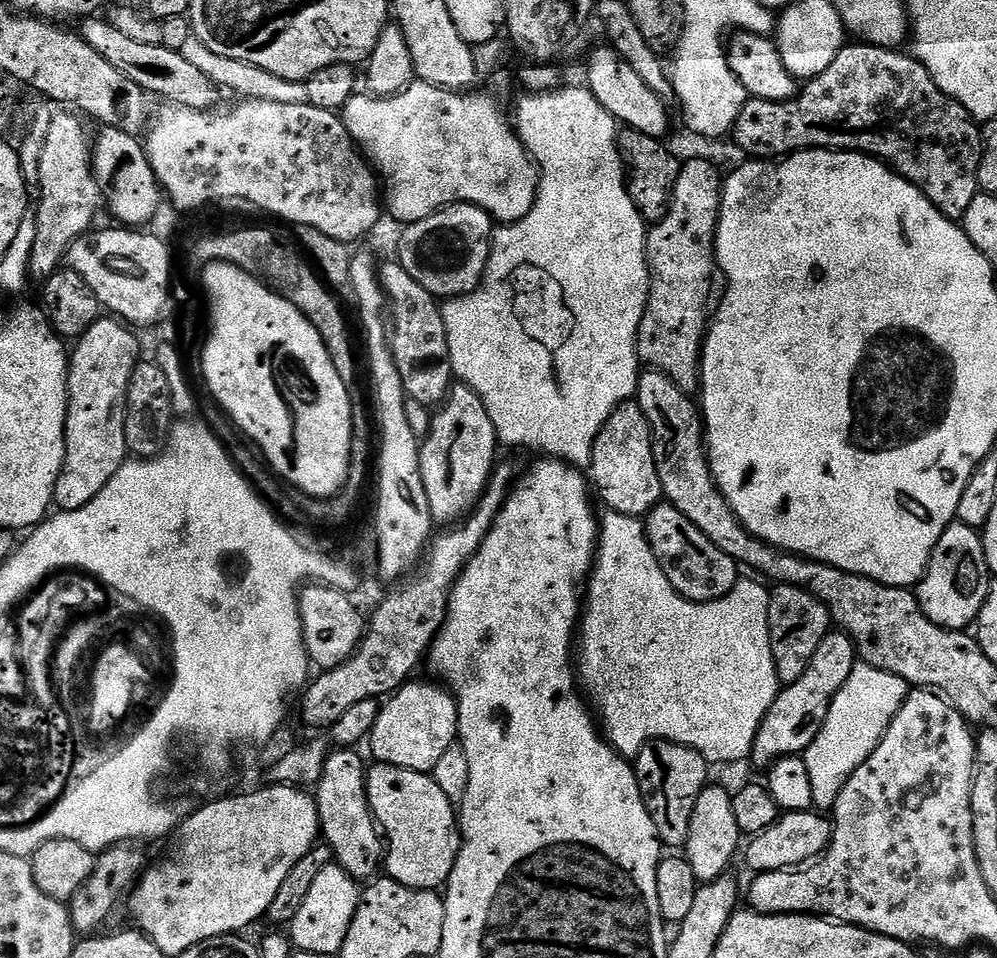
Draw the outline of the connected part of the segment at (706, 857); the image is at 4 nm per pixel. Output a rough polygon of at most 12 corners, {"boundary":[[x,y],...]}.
{"boundary":[[709,783],[682,852],[701,884],[729,871],[742,834],[733,793]]}

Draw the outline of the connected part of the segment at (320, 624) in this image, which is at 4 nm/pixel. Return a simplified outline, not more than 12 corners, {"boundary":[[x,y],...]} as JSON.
{"boundary":[[319,582],[301,587],[308,659],[342,666],[364,636],[353,598]]}

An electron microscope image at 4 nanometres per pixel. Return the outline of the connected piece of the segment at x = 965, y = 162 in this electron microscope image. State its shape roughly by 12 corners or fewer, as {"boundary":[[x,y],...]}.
{"boundary":[[845,43],[791,100],[745,100],[745,157],[883,160],[949,220],[981,129],[915,55]]}

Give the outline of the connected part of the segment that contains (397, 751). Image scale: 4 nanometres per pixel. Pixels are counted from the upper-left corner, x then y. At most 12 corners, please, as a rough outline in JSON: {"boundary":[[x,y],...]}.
{"boundary":[[409,682],[370,733],[373,761],[431,773],[460,731],[447,687]]}

